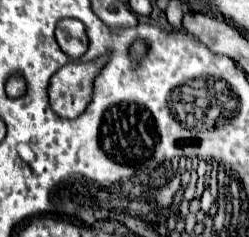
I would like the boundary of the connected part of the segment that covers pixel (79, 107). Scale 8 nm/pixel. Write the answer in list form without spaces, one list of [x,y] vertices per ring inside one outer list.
[[[109,56],[105,57],[103,60],[100,58],[88,64],[70,62],[52,76],[48,96],[50,96],[50,108],[58,116],[76,118],[84,112],[92,94],[92,78],[100,70],[100,66],[107,62]]]

